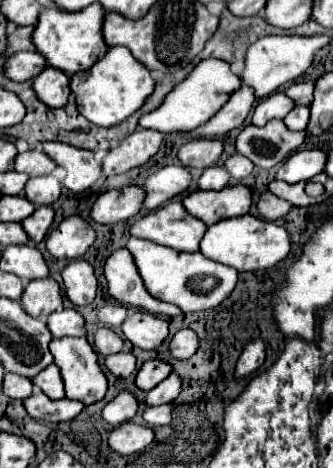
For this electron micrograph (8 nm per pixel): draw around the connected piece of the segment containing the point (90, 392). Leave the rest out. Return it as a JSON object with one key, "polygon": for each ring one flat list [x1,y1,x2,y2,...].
{"polygon":[[67,337,67,339,53,339,49,345,55,363,61,369,63,383,65,383,65,395,69,399,79,399,85,405,91,405,105,397,107,393,107,377,99,365,99,357,89,345,87,337]]}

